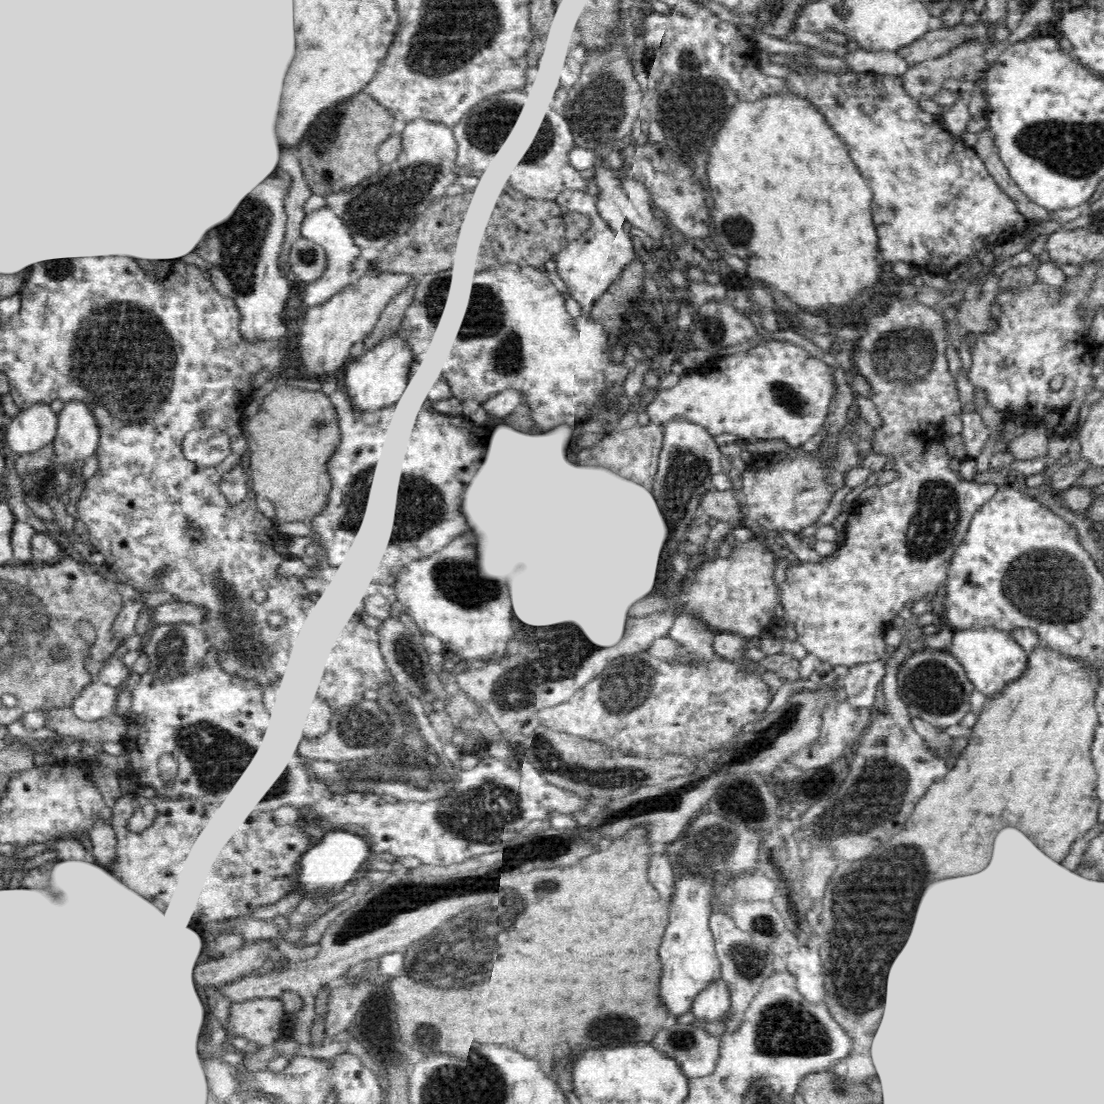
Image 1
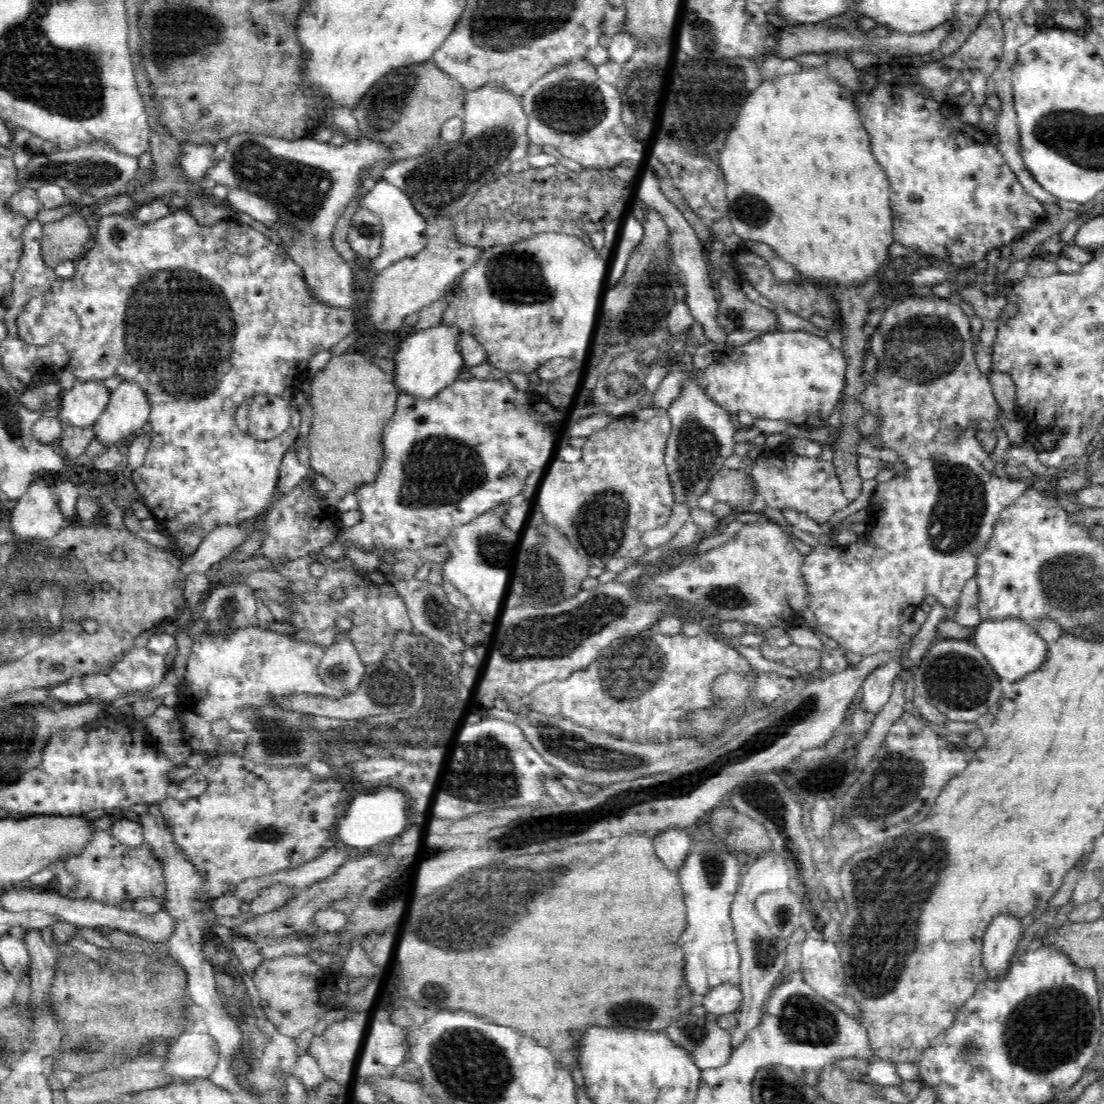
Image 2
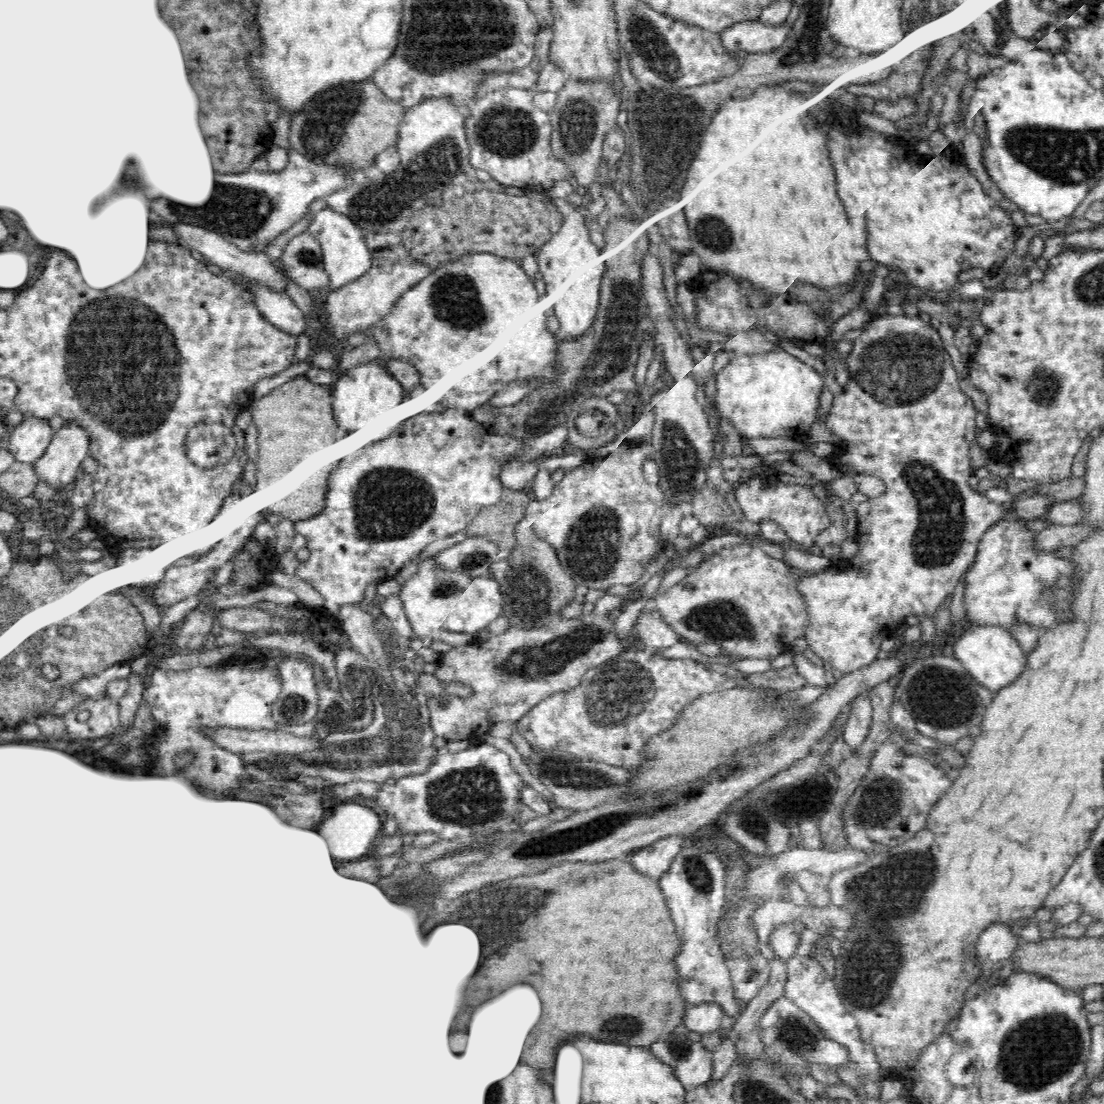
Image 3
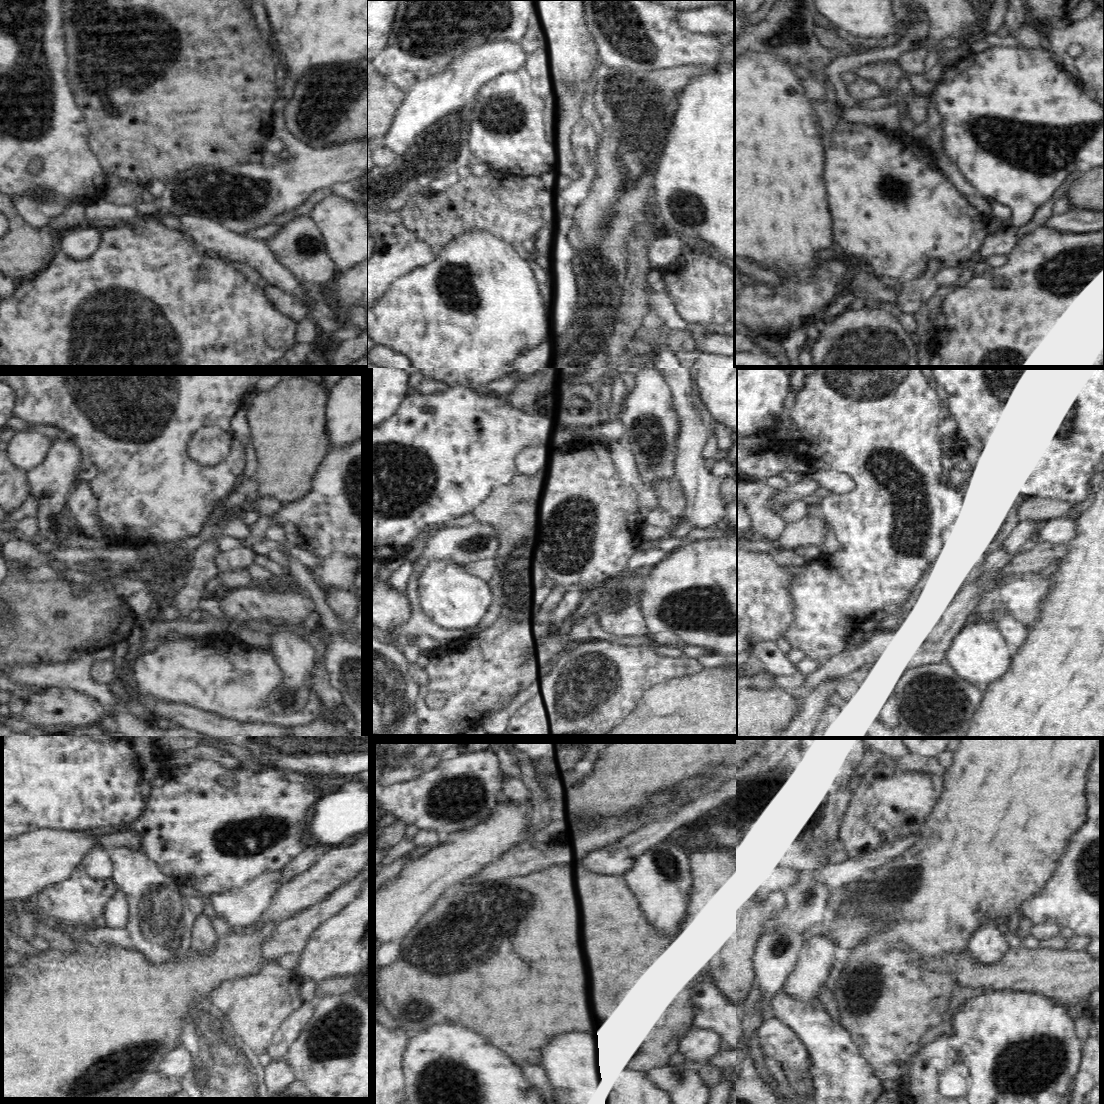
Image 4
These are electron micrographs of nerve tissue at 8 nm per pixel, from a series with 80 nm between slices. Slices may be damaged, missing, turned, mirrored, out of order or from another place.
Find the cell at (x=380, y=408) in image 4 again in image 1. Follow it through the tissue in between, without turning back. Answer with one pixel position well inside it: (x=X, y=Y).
(x=379, y=378)

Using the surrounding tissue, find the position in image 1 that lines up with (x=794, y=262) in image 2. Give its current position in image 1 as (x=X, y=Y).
(x=777, y=278)

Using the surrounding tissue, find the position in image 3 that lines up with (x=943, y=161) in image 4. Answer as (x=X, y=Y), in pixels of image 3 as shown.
(x=972, y=171)

